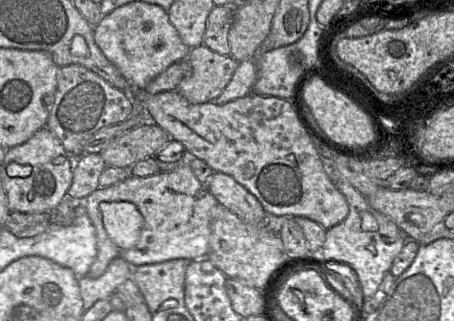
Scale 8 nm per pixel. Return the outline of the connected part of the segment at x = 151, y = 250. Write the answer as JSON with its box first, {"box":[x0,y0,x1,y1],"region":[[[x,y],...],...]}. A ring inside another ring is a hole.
{"box":[85,162,217,278],"region":[[[188,162],[171,171],[160,171],[147,177],[128,176],[108,187],[98,187],[85,198],[86,213],[95,227],[96,259],[88,271],[91,278],[100,277],[115,258],[123,258],[133,267],[172,259],[195,260],[207,258],[211,233],[211,211],[217,199],[194,175]]]}

